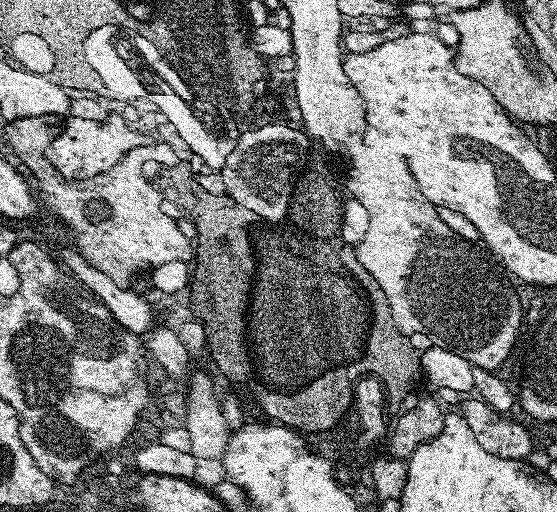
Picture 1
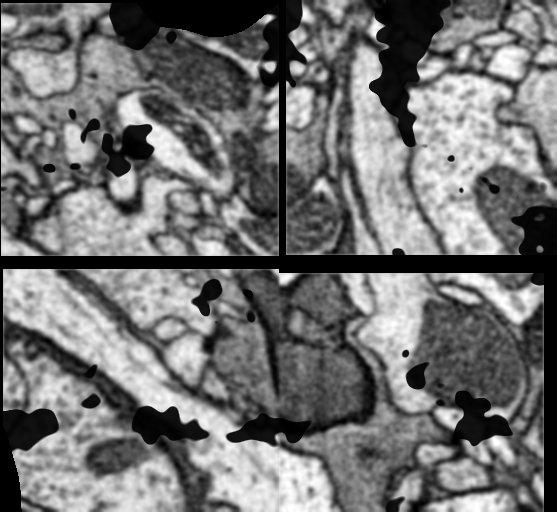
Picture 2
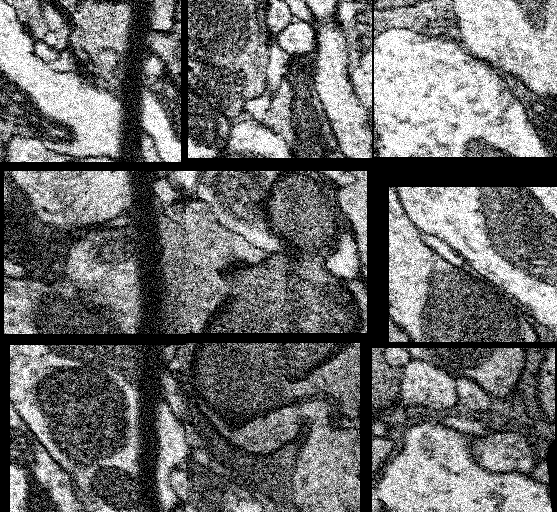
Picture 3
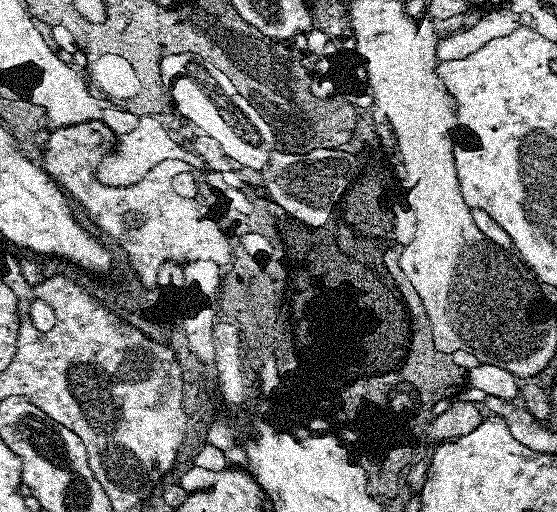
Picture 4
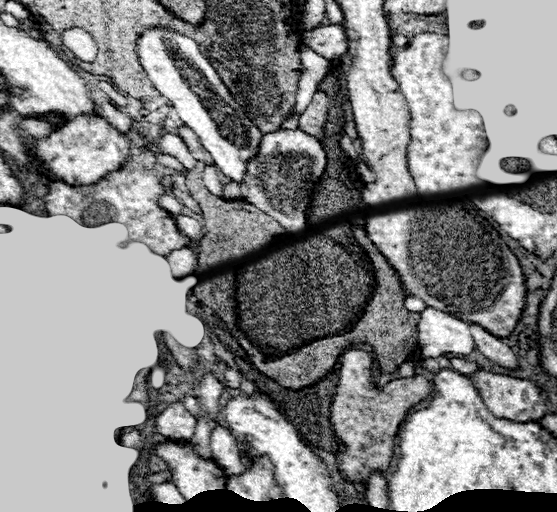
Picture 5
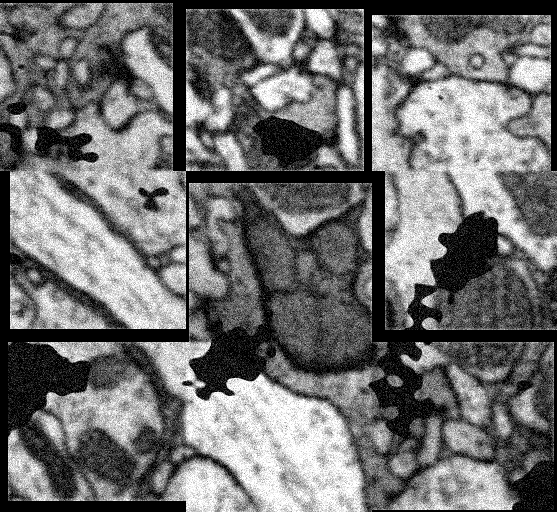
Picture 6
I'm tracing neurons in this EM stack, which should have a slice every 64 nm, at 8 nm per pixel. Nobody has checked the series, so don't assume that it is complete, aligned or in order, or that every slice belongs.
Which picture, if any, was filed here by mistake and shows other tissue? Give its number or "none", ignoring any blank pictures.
none

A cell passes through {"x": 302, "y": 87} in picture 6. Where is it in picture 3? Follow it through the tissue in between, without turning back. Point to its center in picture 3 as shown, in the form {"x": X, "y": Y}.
{"x": 299, "y": 38}

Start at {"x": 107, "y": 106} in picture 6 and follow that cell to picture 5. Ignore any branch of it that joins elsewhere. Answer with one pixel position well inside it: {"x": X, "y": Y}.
{"x": 79, "y": 153}

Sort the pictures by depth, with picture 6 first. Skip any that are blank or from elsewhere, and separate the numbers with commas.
6, 2, 4, 1, 5, 3

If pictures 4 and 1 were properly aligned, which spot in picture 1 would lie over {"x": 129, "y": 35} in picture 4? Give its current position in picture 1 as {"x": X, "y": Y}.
{"x": 48, "y": 10}

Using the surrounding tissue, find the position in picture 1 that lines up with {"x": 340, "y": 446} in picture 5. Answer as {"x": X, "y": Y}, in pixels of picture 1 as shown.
{"x": 359, "y": 482}

